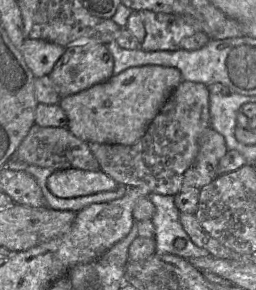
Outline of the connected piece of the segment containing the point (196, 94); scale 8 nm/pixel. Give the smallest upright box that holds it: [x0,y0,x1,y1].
[88,80,210,193]

